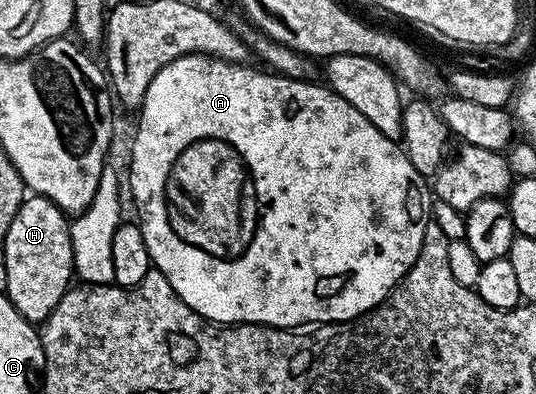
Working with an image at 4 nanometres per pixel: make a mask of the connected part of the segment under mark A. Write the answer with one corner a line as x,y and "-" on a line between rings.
195,54
168,62
168,66
152,78
137,113
138,129
130,148
130,188
128,184
129,195
130,192
134,195
134,208
138,211
136,223
144,234
150,263
168,278
172,290
176,290
178,297
193,312
223,326
261,324
268,328
298,330
303,326
353,320
377,308
416,262
432,204
427,177
418,173
395,141
380,134
352,102
344,102
344,98
325,83
309,84
306,78
284,76
270,70
257,72
250,67

